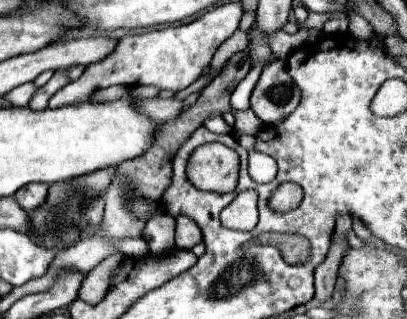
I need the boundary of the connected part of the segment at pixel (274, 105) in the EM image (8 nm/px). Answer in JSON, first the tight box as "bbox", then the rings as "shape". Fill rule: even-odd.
{"bbox":[251,59,301,125],"shape":[[[275,59],[259,77],[251,95],[251,109],[265,125],[277,125],[299,105],[299,97],[301,93],[287,73],[287,63]]]}

